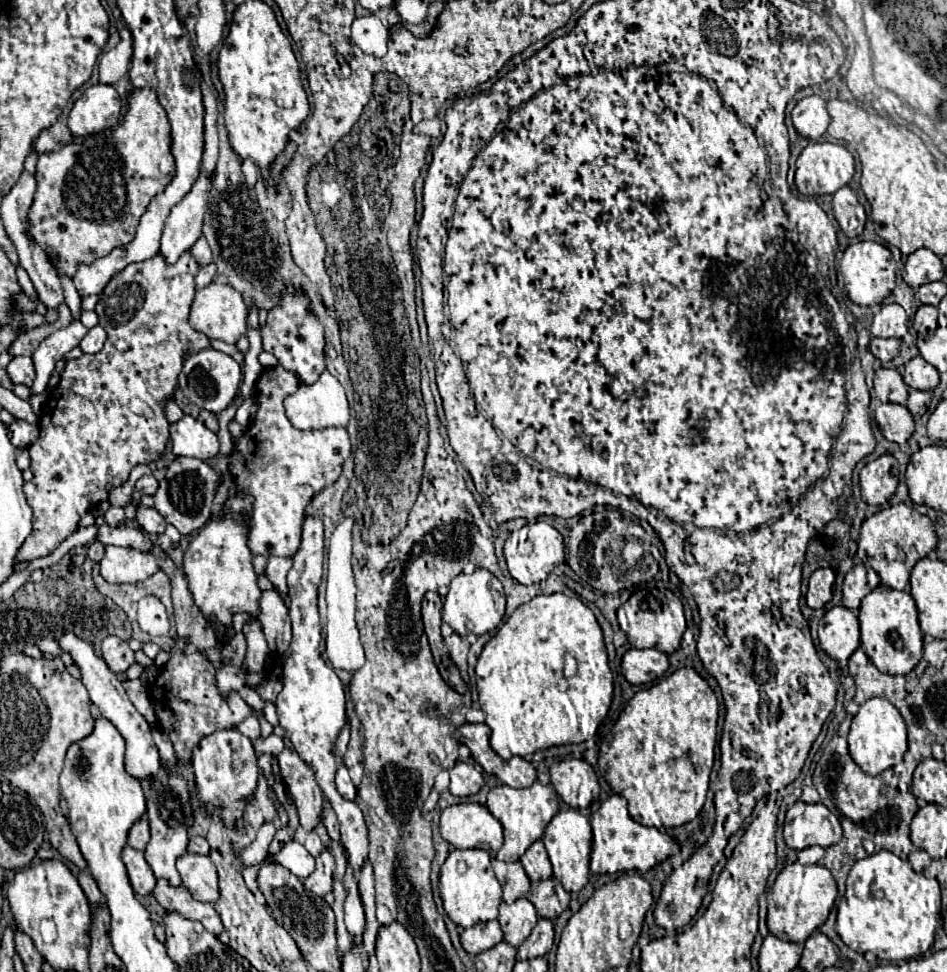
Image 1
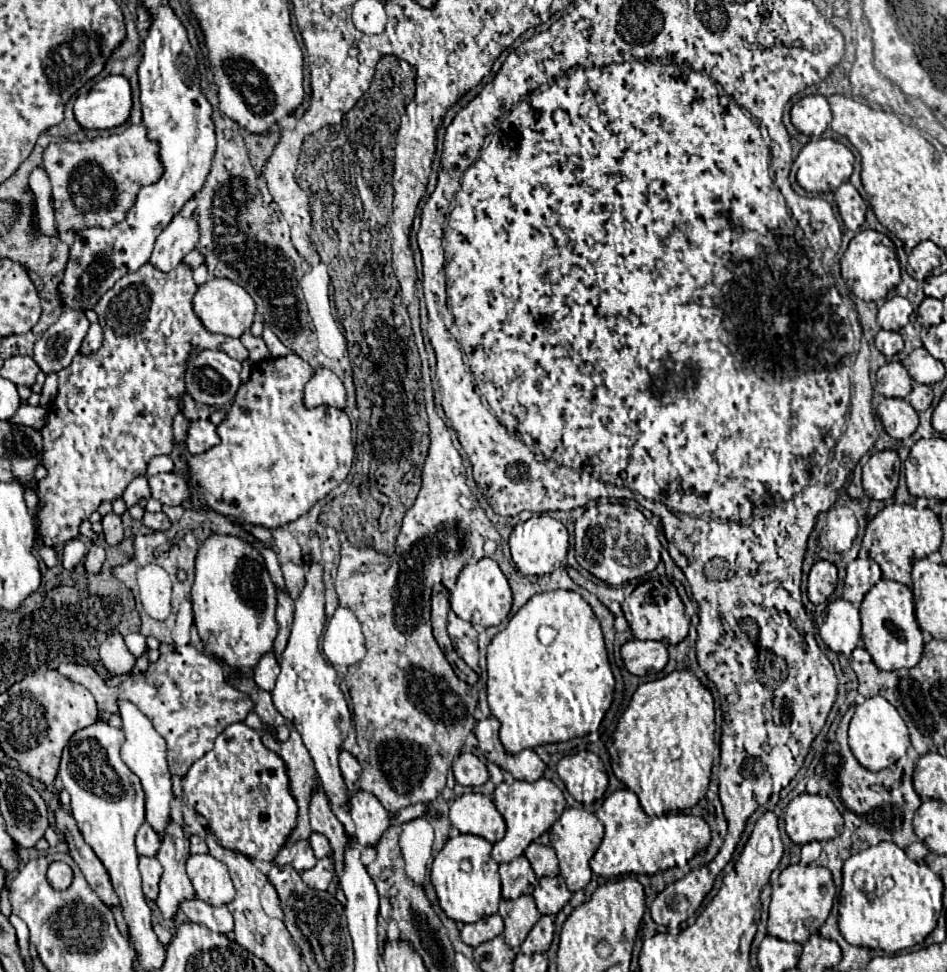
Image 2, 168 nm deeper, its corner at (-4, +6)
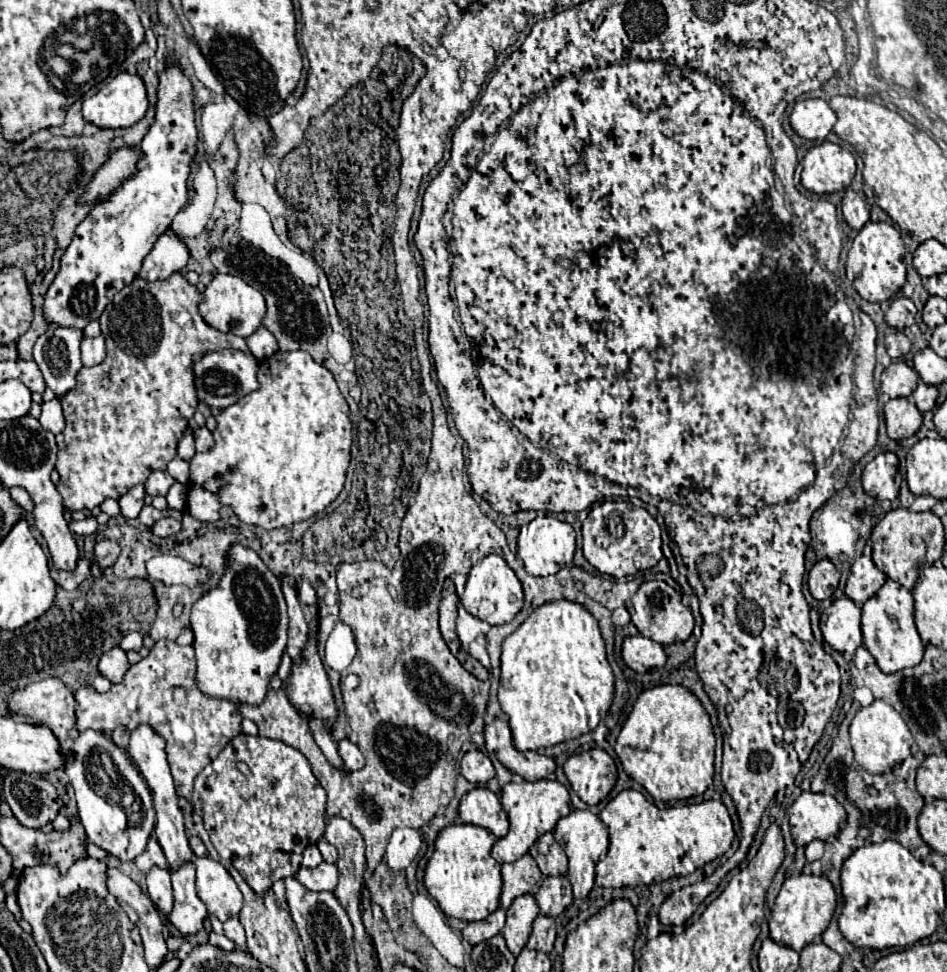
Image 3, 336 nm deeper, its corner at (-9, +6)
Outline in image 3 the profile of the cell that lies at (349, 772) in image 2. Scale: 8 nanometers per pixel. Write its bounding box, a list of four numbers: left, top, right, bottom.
[338,739,364,771]

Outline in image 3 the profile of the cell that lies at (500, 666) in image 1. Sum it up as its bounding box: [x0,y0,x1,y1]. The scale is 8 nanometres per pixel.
[498,599,614,751]

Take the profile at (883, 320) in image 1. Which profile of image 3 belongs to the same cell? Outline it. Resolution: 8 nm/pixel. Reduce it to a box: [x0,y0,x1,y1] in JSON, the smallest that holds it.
[884,297,916,331]

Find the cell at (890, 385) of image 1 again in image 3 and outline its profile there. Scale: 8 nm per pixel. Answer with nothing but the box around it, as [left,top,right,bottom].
[880,361,918,397]

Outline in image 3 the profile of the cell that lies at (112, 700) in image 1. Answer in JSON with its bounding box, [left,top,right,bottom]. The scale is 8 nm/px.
[128,723,192,865]

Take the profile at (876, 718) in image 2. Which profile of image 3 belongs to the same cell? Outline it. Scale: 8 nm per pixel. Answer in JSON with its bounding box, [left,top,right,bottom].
[850,699,914,773]

